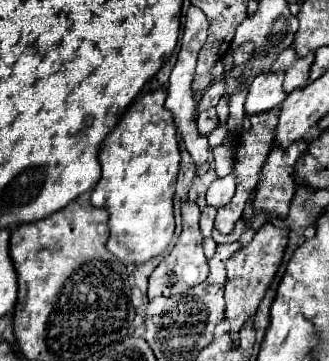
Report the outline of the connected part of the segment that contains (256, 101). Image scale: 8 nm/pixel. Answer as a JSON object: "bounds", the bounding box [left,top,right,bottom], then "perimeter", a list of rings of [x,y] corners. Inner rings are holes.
{"bounds":[245,71,287,115],"perimeter":[[[267,71],[259,73],[253,83],[249,85],[249,95],[245,101],[247,115],[265,113],[273,109],[275,105],[281,105],[283,99],[287,99],[287,93],[283,91],[283,75],[285,71]]]}

